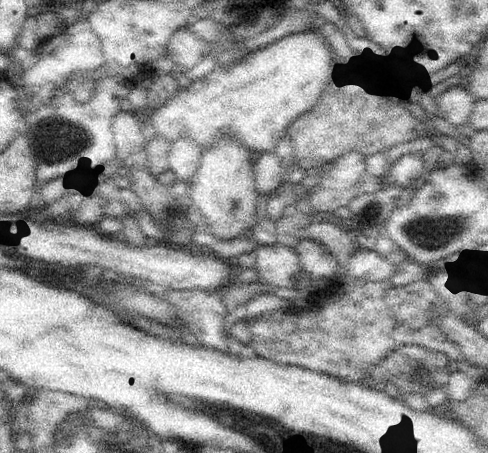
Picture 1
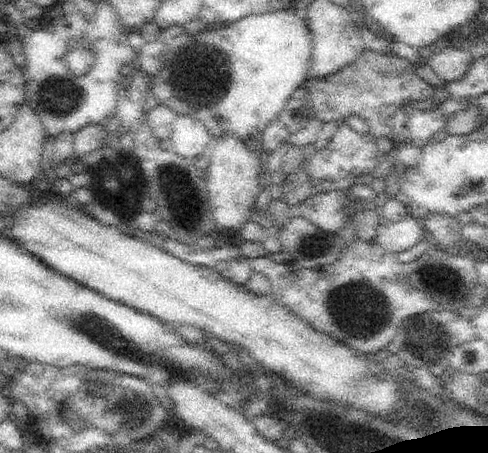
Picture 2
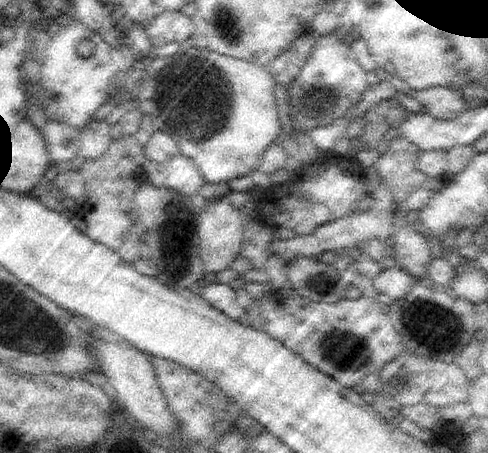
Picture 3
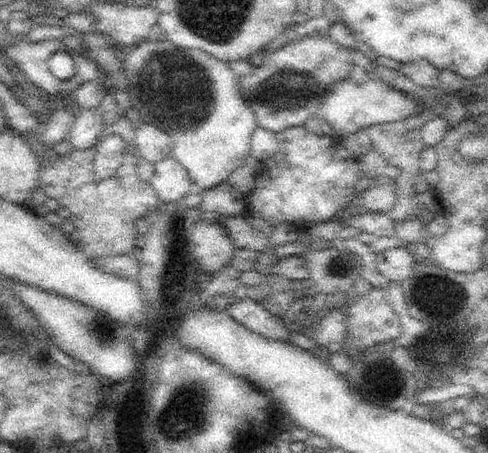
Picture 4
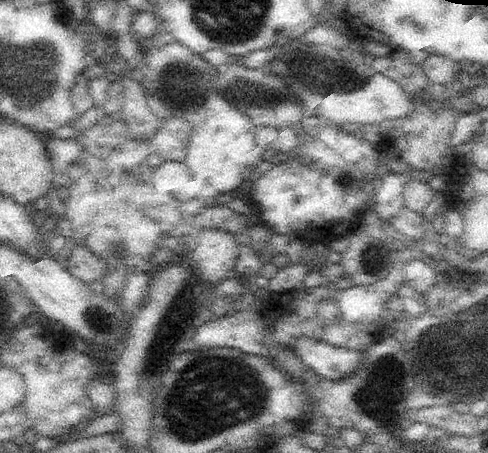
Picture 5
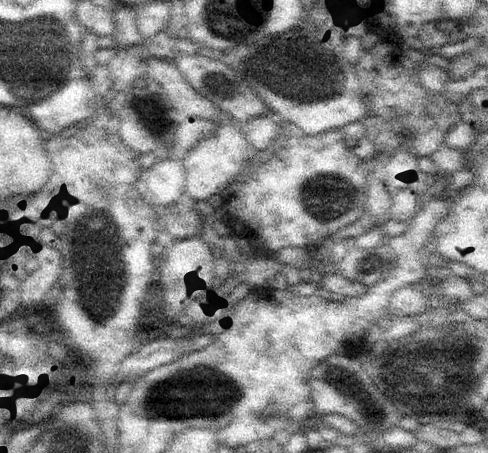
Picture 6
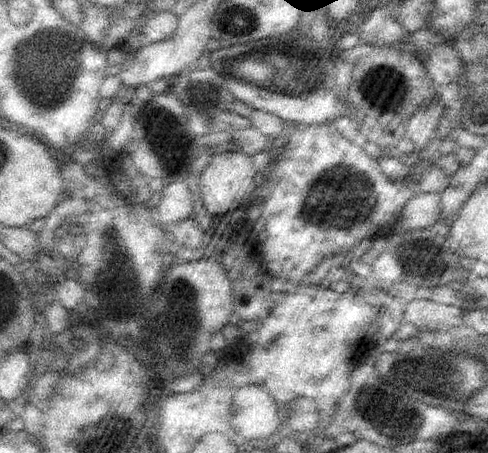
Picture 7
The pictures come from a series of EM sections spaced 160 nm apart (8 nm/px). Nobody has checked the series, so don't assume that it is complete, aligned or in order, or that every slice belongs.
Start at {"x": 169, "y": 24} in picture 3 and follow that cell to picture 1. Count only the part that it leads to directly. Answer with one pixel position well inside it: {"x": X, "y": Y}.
{"x": 186, "y": 49}

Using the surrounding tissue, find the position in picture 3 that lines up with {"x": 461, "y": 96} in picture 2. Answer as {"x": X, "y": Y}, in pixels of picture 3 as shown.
{"x": 453, "y": 143}

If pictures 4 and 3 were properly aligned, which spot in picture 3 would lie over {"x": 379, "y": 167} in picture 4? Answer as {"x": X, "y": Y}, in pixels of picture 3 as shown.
{"x": 393, "y": 189}

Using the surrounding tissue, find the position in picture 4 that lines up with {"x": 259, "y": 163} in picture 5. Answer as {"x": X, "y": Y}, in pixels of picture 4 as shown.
{"x": 244, "y": 168}

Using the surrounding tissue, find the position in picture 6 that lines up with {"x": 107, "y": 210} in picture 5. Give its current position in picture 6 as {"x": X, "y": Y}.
{"x": 98, "y": 200}

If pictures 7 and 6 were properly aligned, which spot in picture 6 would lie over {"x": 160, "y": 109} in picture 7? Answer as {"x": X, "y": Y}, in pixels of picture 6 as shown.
{"x": 154, "y": 99}

